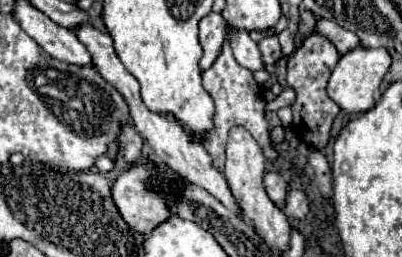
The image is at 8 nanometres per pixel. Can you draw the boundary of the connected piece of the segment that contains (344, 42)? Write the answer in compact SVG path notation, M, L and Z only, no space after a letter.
M320 19L318 25L316 25L316 31L320 35L326 35L336 45L336 49L338 49L340 55L344 55L344 53L348 53L348 51L352 51L354 47L360 45L360 37L356 33L340 27L336 21Z

